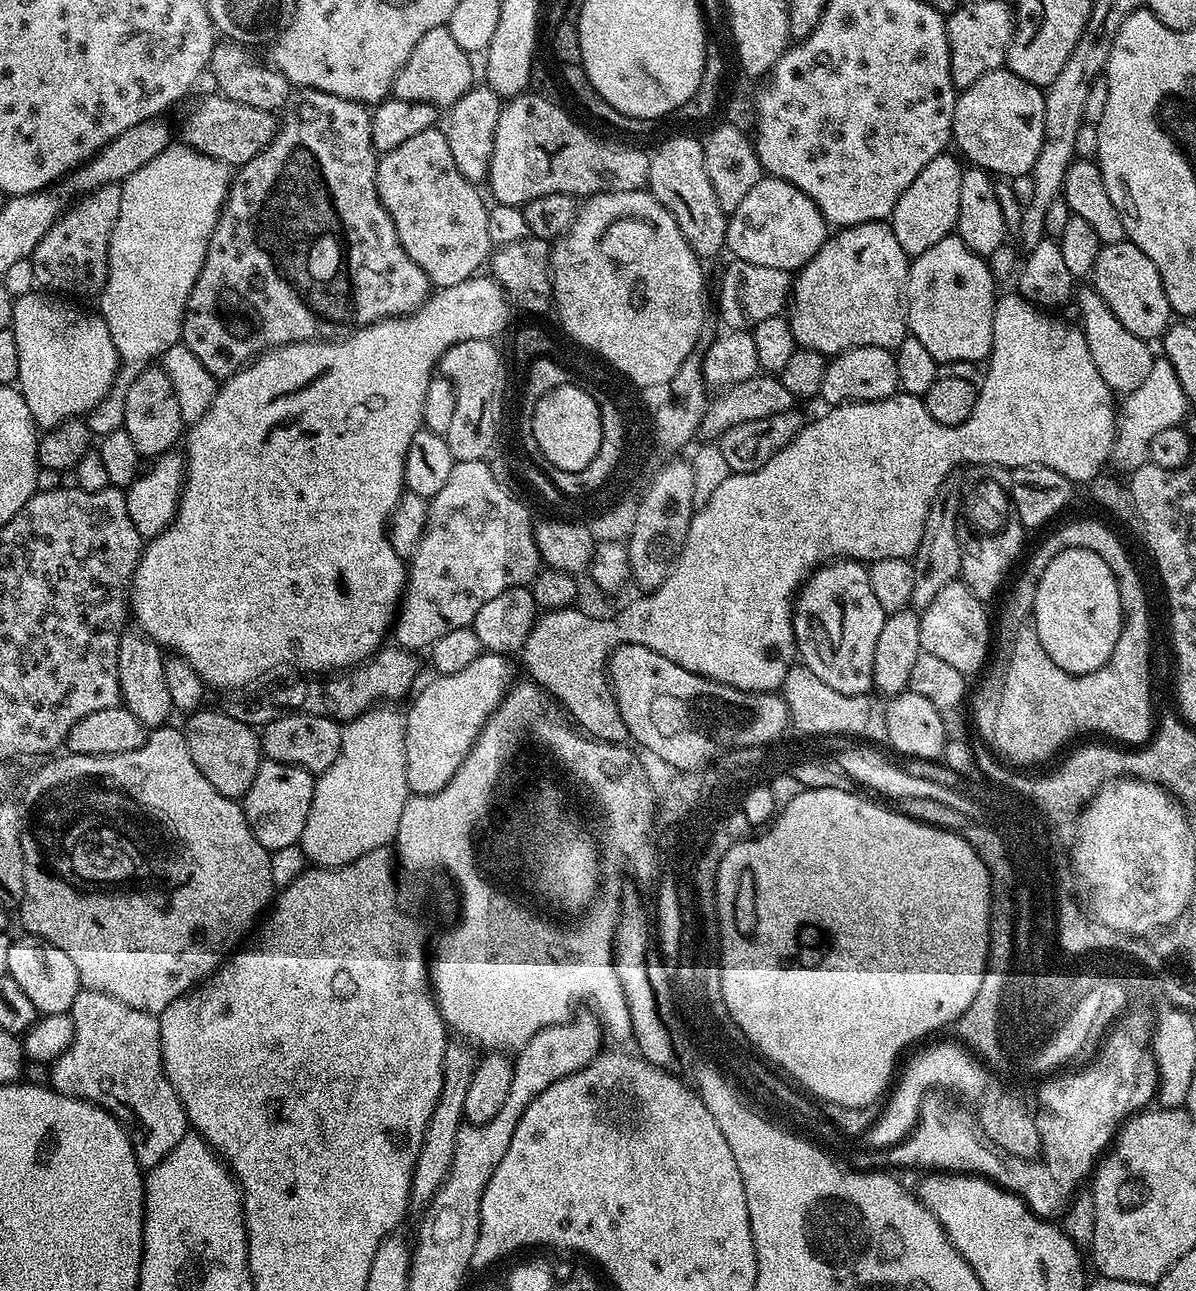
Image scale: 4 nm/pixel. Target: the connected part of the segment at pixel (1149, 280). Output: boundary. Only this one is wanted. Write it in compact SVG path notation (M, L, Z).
M1127 239L1101 247L1090 280L1114 318L1118 318L1130 334L1149 342L1159 341L1173 323L1174 313L1166 298L1158 266L1154 266L1154 262Z

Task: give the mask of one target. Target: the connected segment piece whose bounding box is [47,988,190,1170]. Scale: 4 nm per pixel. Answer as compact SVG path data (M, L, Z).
M89 988L77 991L70 1015L74 1022L72 1044L57 1060L52 1061L52 1073L49 1074L47 1083L58 1094L88 1100L99 1108L105 1108L128 1132L141 1169L154 1167L162 1162L162 1158L166 1158L166 1154L170 1154L170 1150L174 1150L174 1146L178 1146L178 1142L182 1142L190 1130L188 1115L184 1113L182 1102L164 1072L159 1019L151 1012L134 1010L134 1006L126 1006L126 1002L110 998L110 994L98 994Z

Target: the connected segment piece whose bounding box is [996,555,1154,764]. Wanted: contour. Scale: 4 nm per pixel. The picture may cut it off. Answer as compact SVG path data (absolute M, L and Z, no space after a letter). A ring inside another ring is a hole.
M1131 555L1126 560L1108 560L1108 564L1112 564L1112 568L1116 568L1116 576L1120 576L1120 592L1124 592L1124 608L1128 608L1128 628L1124 628L1124 636L1120 636L1120 648L1116 648L1116 656L1112 656L1112 664L1108 664L1108 668L1104 668L1104 672L1096 672L1096 676L1084 676L1084 680L1072 680L1072 676L1064 676L1064 672L1060 672L1060 668L1056 668L1056 664L1052 664L1052 660L1048 660L1048 658L1054 658L1054 656L1050 655L1048 648L1044 648L1042 638L1037 637L1038 630L1036 628L1029 632L1030 638L1026 638L1022 642L1017 642L1012 669L1009 674L1004 677L1004 679L1008 681L1008 688L1004 688L1004 708L1000 708L1000 720L996 720L996 740L1000 740L999 755L1003 757L1005 761L1013 760L1016 764L1044 764L1051 756L1057 755L1056 757L1059 757L1069 745L1079 741L1081 738L1107 738L1109 741L1115 742L1120 746L1143 746L1152 739L1154 735L1154 720L1152 724L1154 636L1152 636L1152 620L1148 617L1148 596L1144 593L1144 584L1140 581L1140 572L1136 569L1137 561L1133 559Z

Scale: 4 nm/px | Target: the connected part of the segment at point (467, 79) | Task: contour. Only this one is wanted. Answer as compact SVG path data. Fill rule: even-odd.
M447 26L430 30L422 34L418 46L414 46L414 54L406 58L406 66L402 66L394 78L391 95L397 100L426 102L438 110L447 110L454 102L458 102L458 98L462 98L462 94L473 88L472 60L473 57L455 42Z

